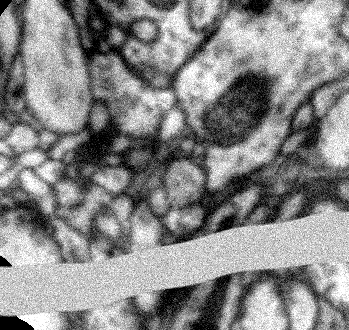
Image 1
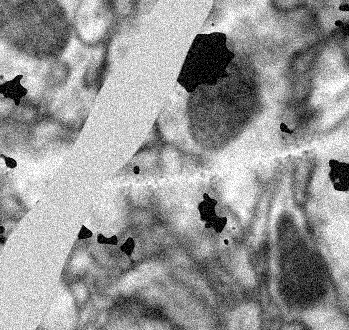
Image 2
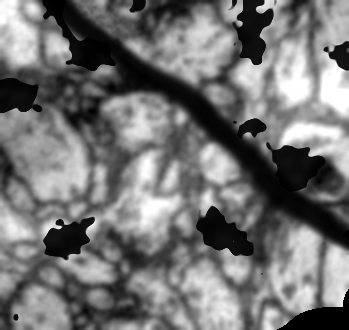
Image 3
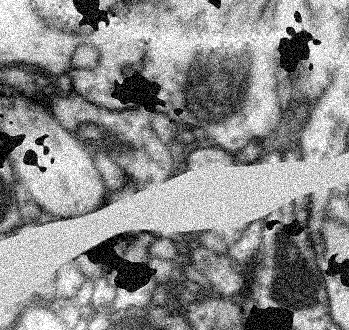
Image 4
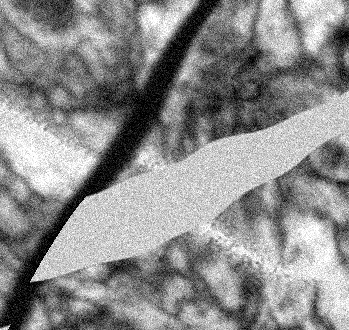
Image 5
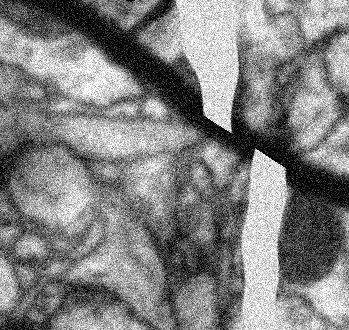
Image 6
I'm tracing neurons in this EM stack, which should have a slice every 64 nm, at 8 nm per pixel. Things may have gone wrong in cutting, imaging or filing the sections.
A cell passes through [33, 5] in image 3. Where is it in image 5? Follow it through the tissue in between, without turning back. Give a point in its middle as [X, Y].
[26, 57]

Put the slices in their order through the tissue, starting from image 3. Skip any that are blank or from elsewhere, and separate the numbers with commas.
3, 5, 1, 4, 2, 6

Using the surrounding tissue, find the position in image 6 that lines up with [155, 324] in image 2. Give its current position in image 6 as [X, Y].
[114, 311]

